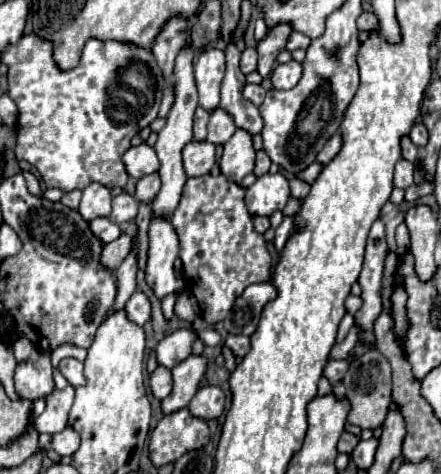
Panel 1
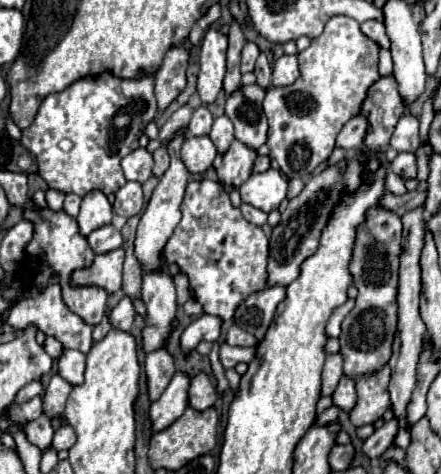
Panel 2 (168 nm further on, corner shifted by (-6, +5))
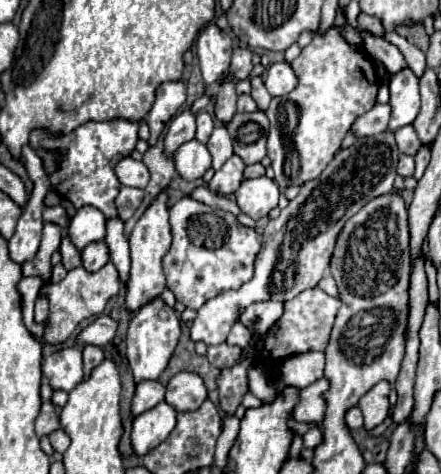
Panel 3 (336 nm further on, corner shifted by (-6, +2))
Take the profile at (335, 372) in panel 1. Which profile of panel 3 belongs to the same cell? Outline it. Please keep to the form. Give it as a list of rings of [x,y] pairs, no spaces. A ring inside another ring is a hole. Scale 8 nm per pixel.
[[[350,407],[350,411],[346,411],[344,419],[346,419],[346,425],[348,425],[350,429],[362,427],[362,411],[360,411],[358,407]]]

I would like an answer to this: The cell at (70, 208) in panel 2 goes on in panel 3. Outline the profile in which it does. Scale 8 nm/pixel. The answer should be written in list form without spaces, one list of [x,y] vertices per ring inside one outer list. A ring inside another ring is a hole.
[[[56,205],[56,207],[48,207],[48,209],[44,209],[44,219],[46,219],[46,221],[54,221],[54,223],[58,223],[62,229],[66,229],[68,223],[70,223],[68,211],[66,211],[62,205]]]

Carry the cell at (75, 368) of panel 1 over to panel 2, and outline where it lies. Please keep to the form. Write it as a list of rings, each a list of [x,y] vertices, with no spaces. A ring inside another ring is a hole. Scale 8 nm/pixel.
[[[62,350],[60,358],[56,360],[56,368],[58,374],[70,382],[72,386],[82,384],[82,376],[84,376],[84,364],[86,364],[86,356],[78,350]]]

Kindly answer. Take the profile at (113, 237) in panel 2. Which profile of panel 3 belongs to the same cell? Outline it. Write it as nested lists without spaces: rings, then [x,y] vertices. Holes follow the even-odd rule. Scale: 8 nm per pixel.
[[[104,241],[98,243],[90,243],[82,249],[82,267],[88,271],[98,271],[102,269],[110,259],[108,253],[108,245]]]

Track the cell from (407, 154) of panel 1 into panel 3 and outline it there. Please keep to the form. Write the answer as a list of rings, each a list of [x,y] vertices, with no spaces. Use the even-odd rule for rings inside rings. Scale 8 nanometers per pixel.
[[[414,125],[400,127],[398,131],[394,131],[394,137],[396,137],[396,145],[398,145],[400,153],[404,153],[404,155],[414,155],[416,149],[420,147],[418,135],[414,131]]]

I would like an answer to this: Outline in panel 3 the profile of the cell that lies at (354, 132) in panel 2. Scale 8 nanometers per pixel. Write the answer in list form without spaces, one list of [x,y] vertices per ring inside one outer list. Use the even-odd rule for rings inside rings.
[[[374,105],[368,113],[364,113],[354,121],[352,133],[356,137],[378,135],[388,129],[388,119],[390,119],[390,105]]]

